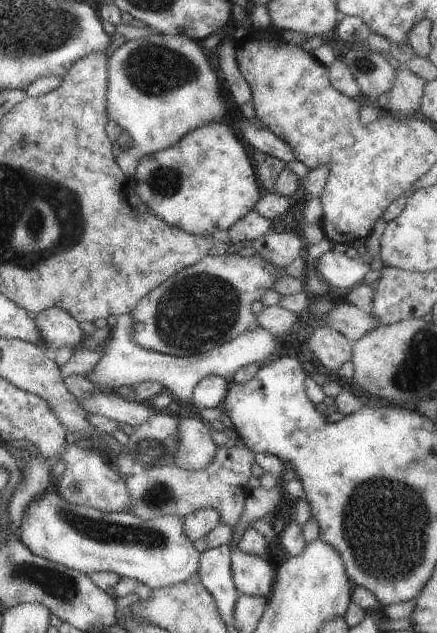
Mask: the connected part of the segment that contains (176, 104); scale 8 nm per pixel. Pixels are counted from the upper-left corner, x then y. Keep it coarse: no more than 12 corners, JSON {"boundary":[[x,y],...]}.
{"boundary":[[156,31],[107,61],[107,113],[143,157],[225,121],[199,42]]}

